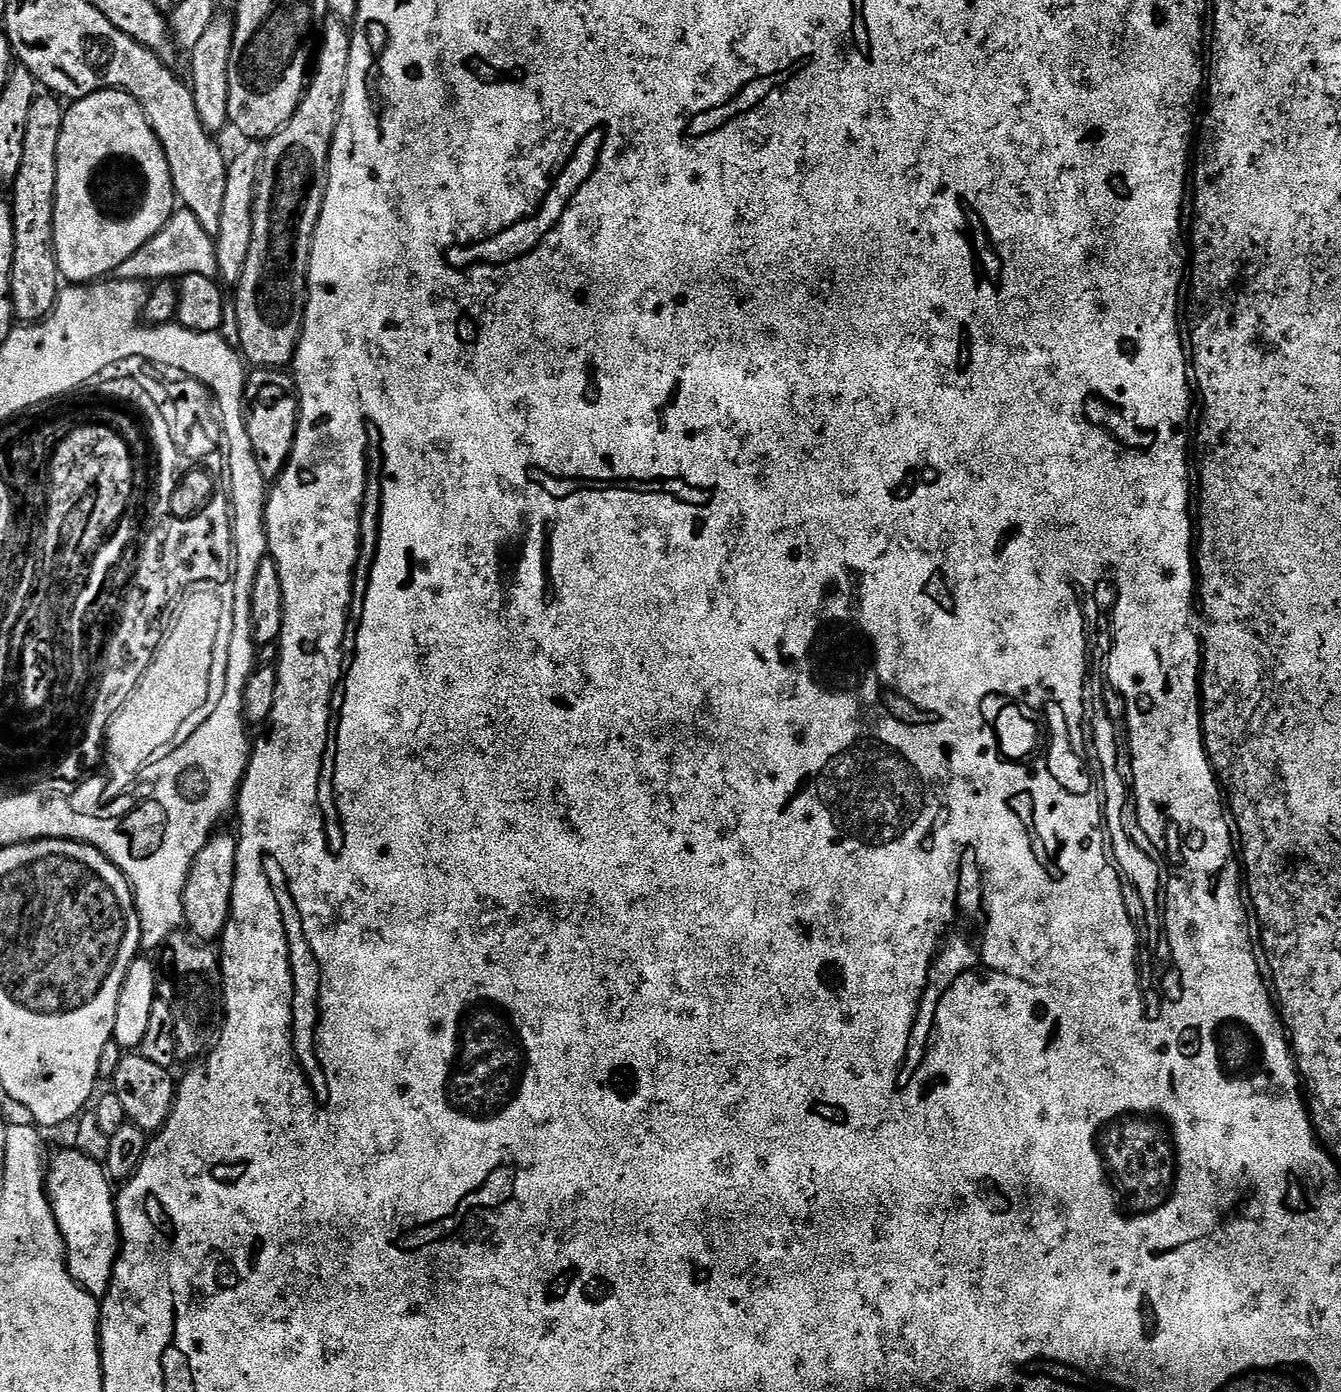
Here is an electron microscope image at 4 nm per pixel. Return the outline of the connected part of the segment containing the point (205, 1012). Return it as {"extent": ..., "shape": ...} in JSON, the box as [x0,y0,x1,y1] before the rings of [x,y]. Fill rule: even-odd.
{"extent":[158,930,224,1062],"shape":[[[177,930],[177,932],[169,938],[167,944],[165,944],[162,949],[162,955],[164,955],[164,968],[162,964],[162,975],[159,977],[158,984],[162,989],[163,999],[167,1000],[174,1010],[174,1018],[176,1019],[176,1025],[178,1026],[178,1057],[181,1061],[192,1060],[188,1062],[196,1062],[199,1061],[196,1060],[199,1056],[200,1059],[207,1057],[208,1053],[215,1048],[220,1040],[220,1031],[224,1029],[224,971],[220,969],[220,956],[218,955],[217,949],[215,952],[212,948],[215,947],[213,947],[211,943],[198,940],[191,934],[185,934],[183,931]]]}

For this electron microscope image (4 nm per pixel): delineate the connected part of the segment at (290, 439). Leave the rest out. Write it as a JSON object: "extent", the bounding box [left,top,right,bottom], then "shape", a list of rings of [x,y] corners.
{"extent":[244,368,300,482],"shape":[[[256,368],[247,373],[244,384],[244,403],[248,417],[246,430],[249,431],[258,466],[269,482],[279,480],[284,473],[300,425],[300,391],[296,389],[295,379],[286,373],[279,368]]]}

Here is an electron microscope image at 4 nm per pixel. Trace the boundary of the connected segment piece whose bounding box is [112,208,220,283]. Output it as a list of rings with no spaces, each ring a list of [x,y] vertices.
[[[188,209],[174,212],[166,226],[162,228],[126,262],[120,263],[112,273],[113,279],[122,281],[159,282],[165,279],[183,278],[190,273],[199,273],[203,277],[219,277],[215,239],[206,234],[198,218]]]

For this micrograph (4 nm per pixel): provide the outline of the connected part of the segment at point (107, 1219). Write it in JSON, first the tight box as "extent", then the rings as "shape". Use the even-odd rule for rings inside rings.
{"extent":[46,1147,120,1298],"shape":[[[75,1147],[49,1159],[46,1164],[46,1187],[48,1201],[52,1204],[54,1218],[60,1227],[64,1247],[68,1254],[68,1269],[73,1278],[89,1294],[103,1298],[120,1259],[120,1227],[116,1221],[116,1196],[113,1181],[103,1163],[91,1160]]]}

